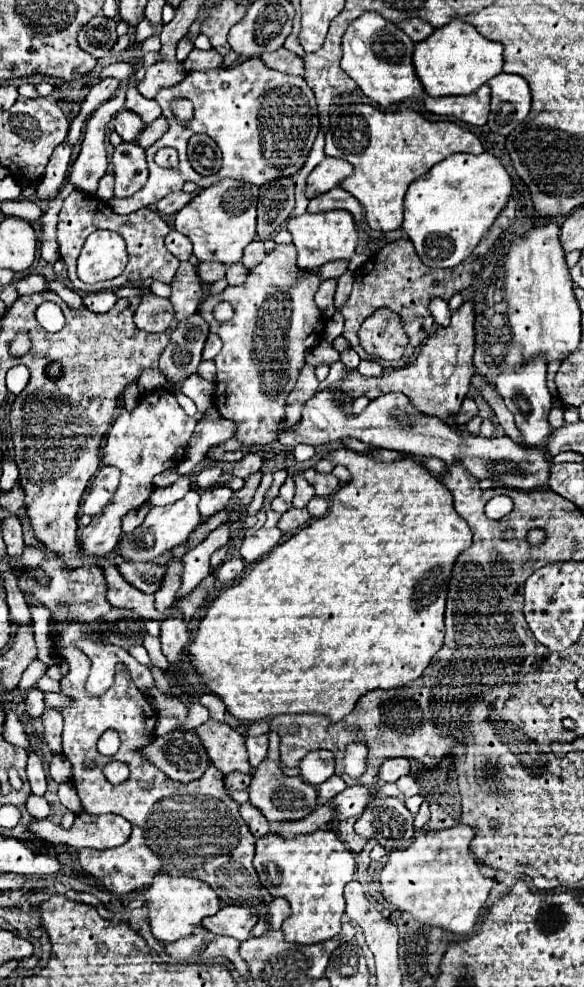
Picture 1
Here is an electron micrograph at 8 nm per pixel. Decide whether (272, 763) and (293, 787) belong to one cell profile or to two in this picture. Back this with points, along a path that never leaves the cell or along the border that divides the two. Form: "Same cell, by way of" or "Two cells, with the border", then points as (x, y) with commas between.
Same cell, by way of (288, 783)

